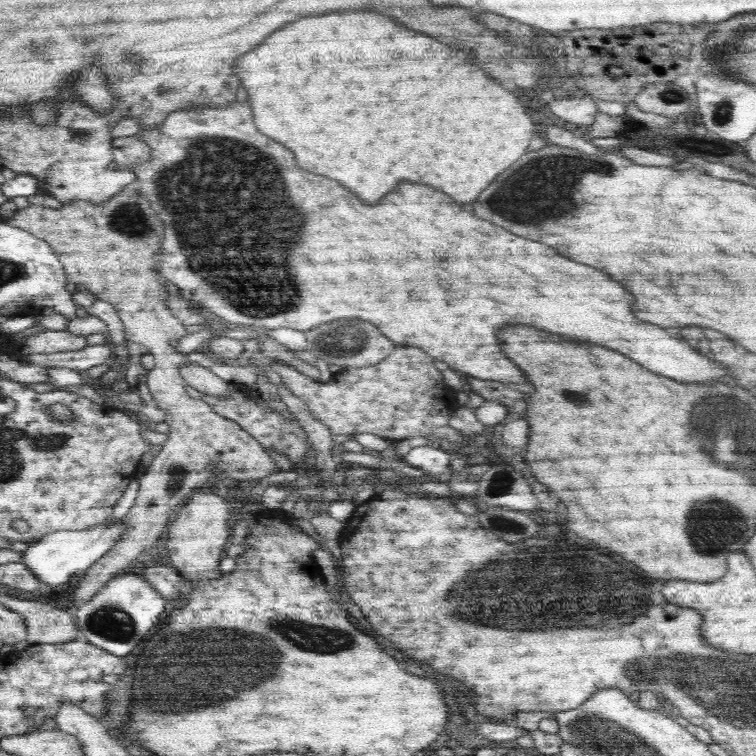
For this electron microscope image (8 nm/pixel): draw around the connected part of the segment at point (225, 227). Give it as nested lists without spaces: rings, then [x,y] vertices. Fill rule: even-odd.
[[[234,104],[226,110],[220,110],[220,108],[206,110],[204,108],[204,110],[194,110],[194,112],[174,112],[174,114],[168,116],[168,119],[165,119],[162,125],[150,131],[148,129],[140,130],[136,136],[141,136],[152,148],[153,158],[148,163],[136,164],[132,168],[137,180],[131,187],[137,190],[141,196],[142,194],[148,196],[148,200],[156,208],[158,216],[166,222],[166,242],[162,242],[161,254],[157,257],[159,258],[159,264],[156,270],[166,277],[166,281],[170,280],[172,284],[178,286],[179,294],[190,302],[192,307],[205,308],[222,320],[227,321],[232,327],[256,326],[268,330],[292,328],[306,332],[315,326],[332,322],[332,320],[340,320],[340,318],[362,318],[362,320],[368,320],[368,322],[376,324],[384,332],[384,336],[388,336],[392,342],[396,342],[396,345],[418,346],[426,354],[430,354],[432,358],[444,360],[446,364],[452,366],[452,369],[456,368],[456,372],[462,370],[462,372],[482,380],[504,380],[504,382],[526,384],[528,382],[526,376],[520,372],[518,366],[514,366],[512,360],[508,360],[502,354],[498,340],[494,340],[494,334],[496,334],[498,328],[502,328],[506,324],[522,324],[522,326],[532,326],[532,328],[546,330],[546,332],[552,332],[552,334],[564,334],[564,336],[570,336],[570,338],[580,340],[580,342],[600,344],[604,348],[622,352],[628,358],[632,358],[634,362],[640,362],[650,372],[662,374],[662,376],[678,380],[678,382],[700,384],[700,386],[711,386],[710,382],[724,382],[725,384],[733,382],[733,378],[729,376],[722,363],[702,355],[702,353],[692,348],[692,345],[688,344],[686,340],[670,336],[664,328],[658,328],[654,324],[646,324],[646,322],[638,320],[632,314],[634,296],[628,290],[624,290],[618,282],[610,280],[604,272],[598,272],[598,270],[588,268],[584,264],[576,264],[576,262],[556,254],[546,244],[540,244],[540,242],[534,242],[534,240],[524,240],[520,236],[510,234],[508,230],[504,230],[500,226],[494,226],[486,220],[480,220],[472,212],[466,212],[458,202],[454,202],[444,192],[436,192],[436,190],[432,190],[428,186],[422,186],[422,184],[402,184],[400,188],[396,188],[396,192],[388,194],[386,200],[382,200],[382,204],[366,206],[352,192],[348,192],[346,188],[342,188],[334,180],[302,172],[294,164],[294,154],[288,152],[288,148],[284,148],[282,144],[278,144],[272,138],[258,132],[258,128],[254,126],[254,120],[252,120],[250,104]],[[284,218],[318,218],[318,220],[284,220]],[[472,264],[474,264],[474,278],[468,280],[468,272],[470,272]]]

